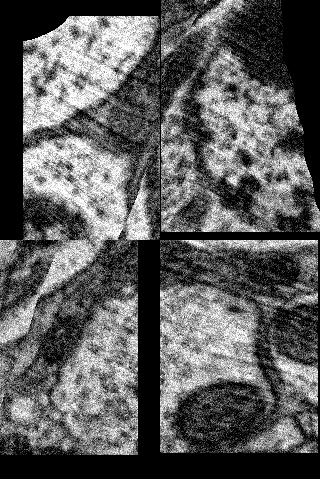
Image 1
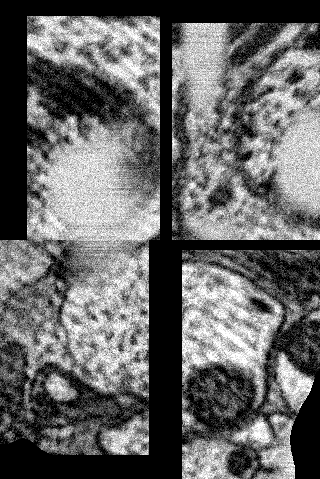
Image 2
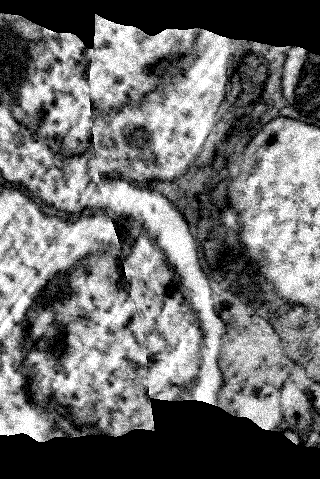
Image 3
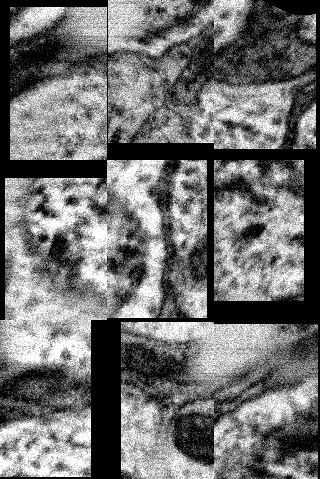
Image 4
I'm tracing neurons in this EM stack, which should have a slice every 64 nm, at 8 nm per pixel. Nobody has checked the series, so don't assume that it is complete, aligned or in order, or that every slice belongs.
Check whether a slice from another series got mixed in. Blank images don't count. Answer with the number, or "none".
none

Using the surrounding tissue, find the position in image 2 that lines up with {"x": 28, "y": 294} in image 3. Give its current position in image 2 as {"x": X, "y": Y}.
{"x": 123, "y": 67}

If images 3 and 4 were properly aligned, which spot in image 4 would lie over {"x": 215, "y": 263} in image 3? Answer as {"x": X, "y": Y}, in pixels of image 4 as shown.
{"x": 15, "y": 58}

